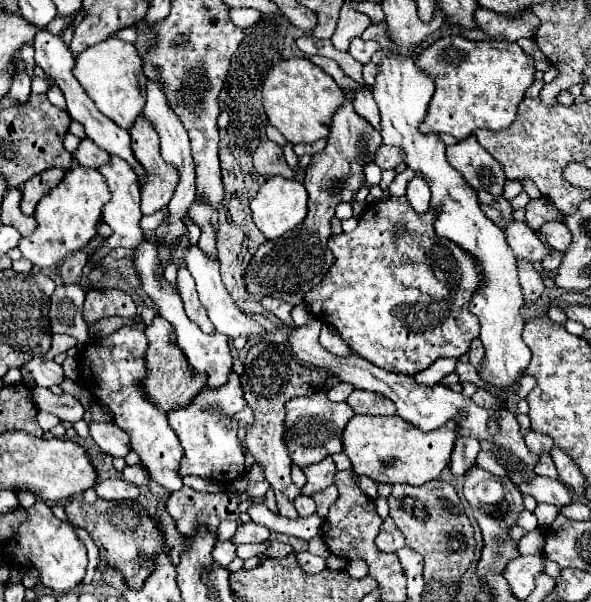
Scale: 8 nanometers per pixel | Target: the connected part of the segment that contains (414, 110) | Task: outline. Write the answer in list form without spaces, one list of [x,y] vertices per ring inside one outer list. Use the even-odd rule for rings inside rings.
[[[389,31],[387,37],[389,37],[389,47],[385,49],[387,55],[379,65],[379,73],[373,85],[375,103],[379,105],[381,111],[381,137],[385,145],[403,147],[407,165],[427,181],[431,189],[431,207],[441,211],[435,221],[435,233],[439,237],[451,239],[467,253],[471,253],[485,273],[483,287],[473,295],[469,311],[475,313],[481,321],[479,339],[483,341],[485,347],[485,357],[477,373],[483,383],[497,387],[501,391],[501,395],[495,397],[497,399],[495,411],[501,411],[513,391],[511,385],[517,383],[517,379],[523,375],[523,369],[531,361],[531,351],[521,339],[521,331],[525,325],[525,321],[519,315],[519,307],[523,305],[523,293],[517,281],[515,257],[509,245],[505,243],[503,231],[481,211],[475,189],[471,189],[461,177],[461,173],[449,165],[445,157],[445,145],[439,141],[437,133],[419,131],[419,123],[427,113],[427,105],[431,101],[435,83],[427,71],[421,71],[417,67],[417,47],[409,49],[407,55],[401,55],[401,47],[393,41]]]

